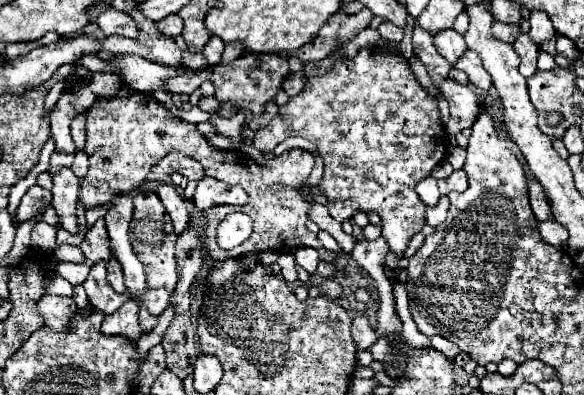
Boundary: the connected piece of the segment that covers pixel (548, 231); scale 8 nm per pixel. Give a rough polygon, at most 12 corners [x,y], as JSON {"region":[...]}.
{"region":[[558,221],[540,223],[546,243],[566,249],[568,231]]}

